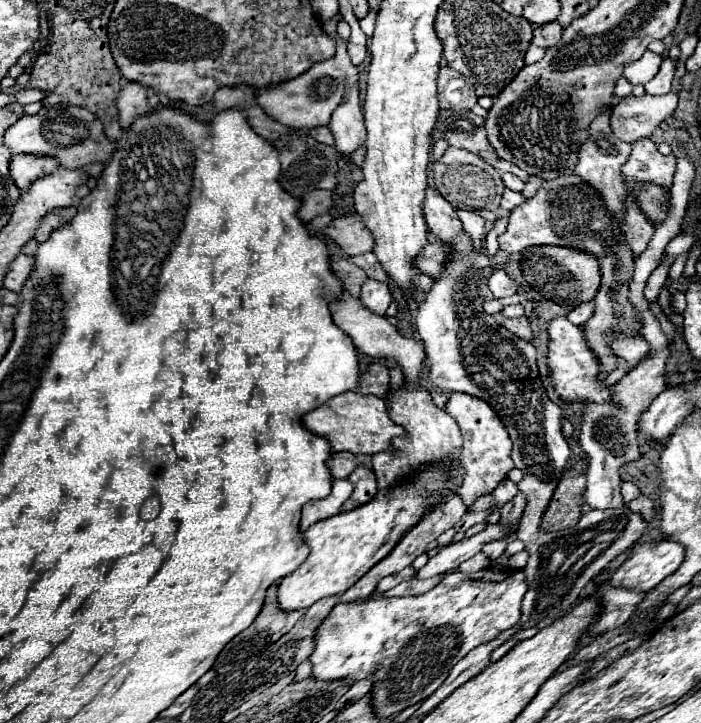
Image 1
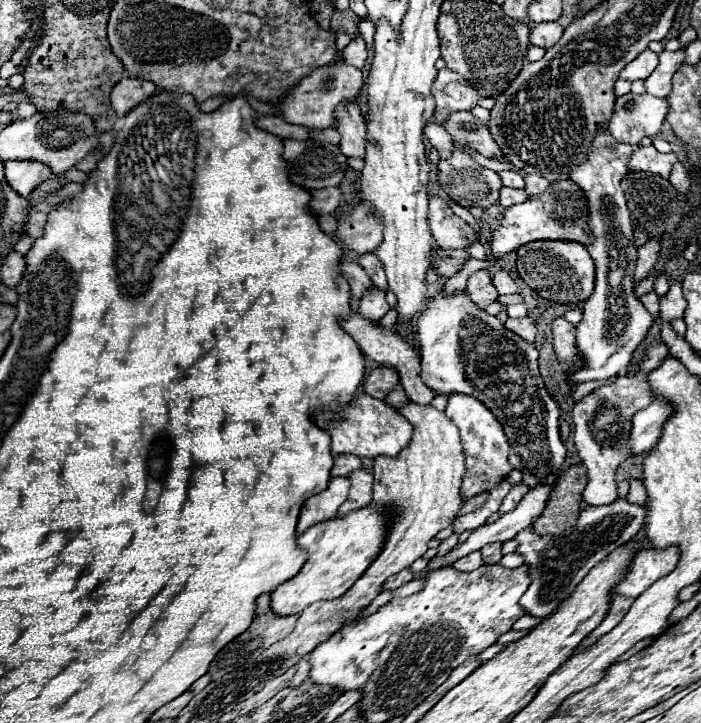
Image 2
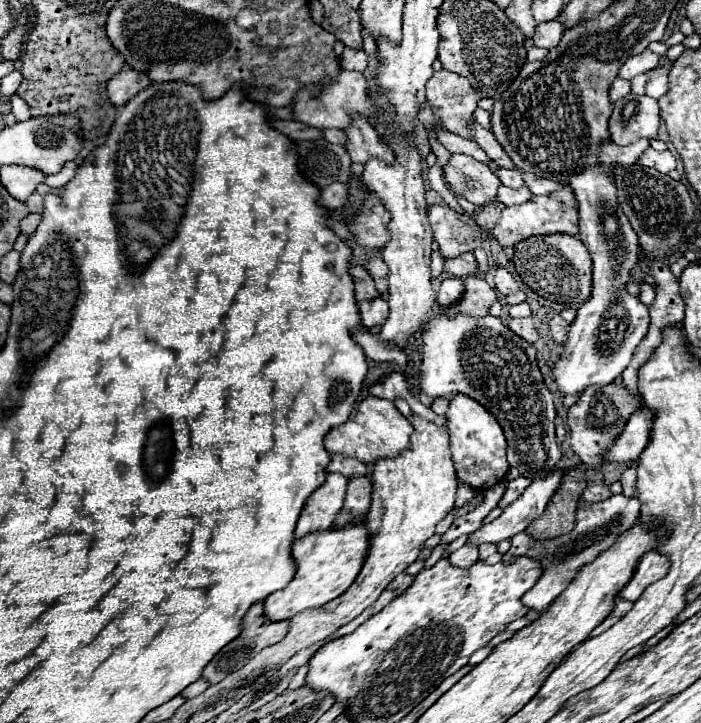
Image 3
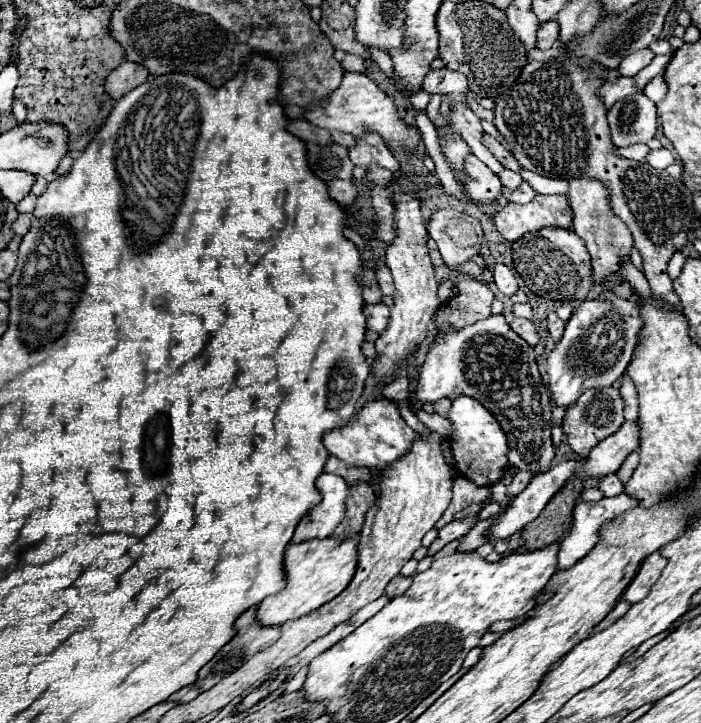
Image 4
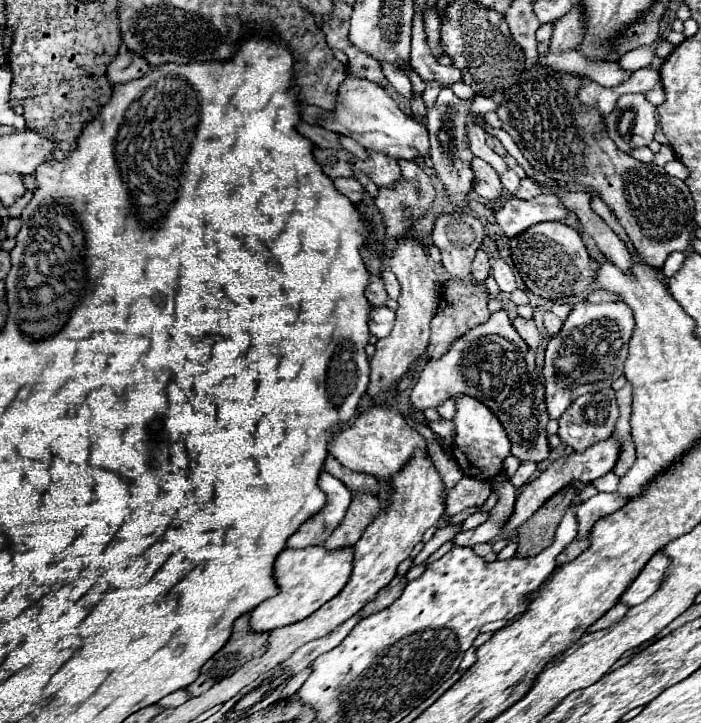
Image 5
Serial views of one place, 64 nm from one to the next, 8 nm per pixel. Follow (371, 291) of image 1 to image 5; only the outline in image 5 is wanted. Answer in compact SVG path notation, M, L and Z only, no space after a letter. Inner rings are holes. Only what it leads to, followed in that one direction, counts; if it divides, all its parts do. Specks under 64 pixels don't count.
M372 306L370 308L370 320L368 320L370 332L378 338L384 338L390 334L392 326L394 326L394 312L386 306Z

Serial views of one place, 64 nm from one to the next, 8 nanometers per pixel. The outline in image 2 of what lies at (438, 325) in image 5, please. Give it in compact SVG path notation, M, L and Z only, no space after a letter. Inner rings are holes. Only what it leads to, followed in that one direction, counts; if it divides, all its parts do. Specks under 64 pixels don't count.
M484 268L484 270L478 270L476 274L472 274L468 278L468 294L472 296L472 300L480 306L480 308L486 308L488 304L496 302L498 294L490 282L490 272Z

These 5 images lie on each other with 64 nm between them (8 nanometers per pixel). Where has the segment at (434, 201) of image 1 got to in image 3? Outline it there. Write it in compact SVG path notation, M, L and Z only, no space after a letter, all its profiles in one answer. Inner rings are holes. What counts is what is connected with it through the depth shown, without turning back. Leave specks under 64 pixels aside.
M432 204L428 220L440 254L454 258L462 252L474 252L482 242L482 230L472 216L462 216L444 204Z

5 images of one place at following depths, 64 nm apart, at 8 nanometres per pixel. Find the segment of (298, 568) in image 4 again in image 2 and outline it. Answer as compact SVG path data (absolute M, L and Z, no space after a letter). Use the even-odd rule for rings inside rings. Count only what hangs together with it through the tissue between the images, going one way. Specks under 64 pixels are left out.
M372 502L360 510L350 512L348 516L330 518L328 522L320 522L318 526L308 528L300 536L300 546L308 552L308 560L302 570L290 578L290 582L280 584L272 592L272 610L280 616L300 614L306 606L320 600L340 598L376 560L380 554L380 544L384 540L384 518L380 518L380 510L372 506Z

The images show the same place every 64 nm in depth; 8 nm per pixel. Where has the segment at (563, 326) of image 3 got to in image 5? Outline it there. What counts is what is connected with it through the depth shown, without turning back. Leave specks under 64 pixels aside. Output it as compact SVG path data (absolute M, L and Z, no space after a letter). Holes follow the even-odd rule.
M546 312L546 314L544 314L544 326L546 326L546 330L548 330L550 336L556 336L556 334L560 332L562 324L564 324L564 320L560 320L560 318L554 316L552 312Z

